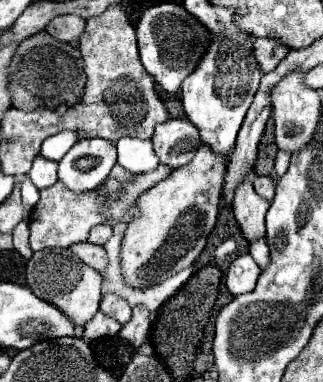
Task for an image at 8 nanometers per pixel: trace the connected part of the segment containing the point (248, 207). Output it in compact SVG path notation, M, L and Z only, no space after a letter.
M250 170L240 186L234 190L234 200L232 200L232 210L236 216L236 222L240 224L244 236L248 240L258 240L266 236L264 230L264 216L270 208L270 202L260 198L252 186L254 180L254 170Z

